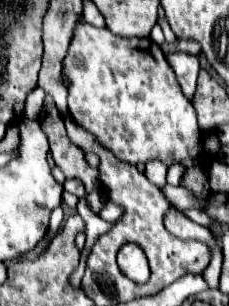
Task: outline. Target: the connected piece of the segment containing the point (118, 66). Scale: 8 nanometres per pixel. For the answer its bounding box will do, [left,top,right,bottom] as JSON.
[62,20,202,166]

